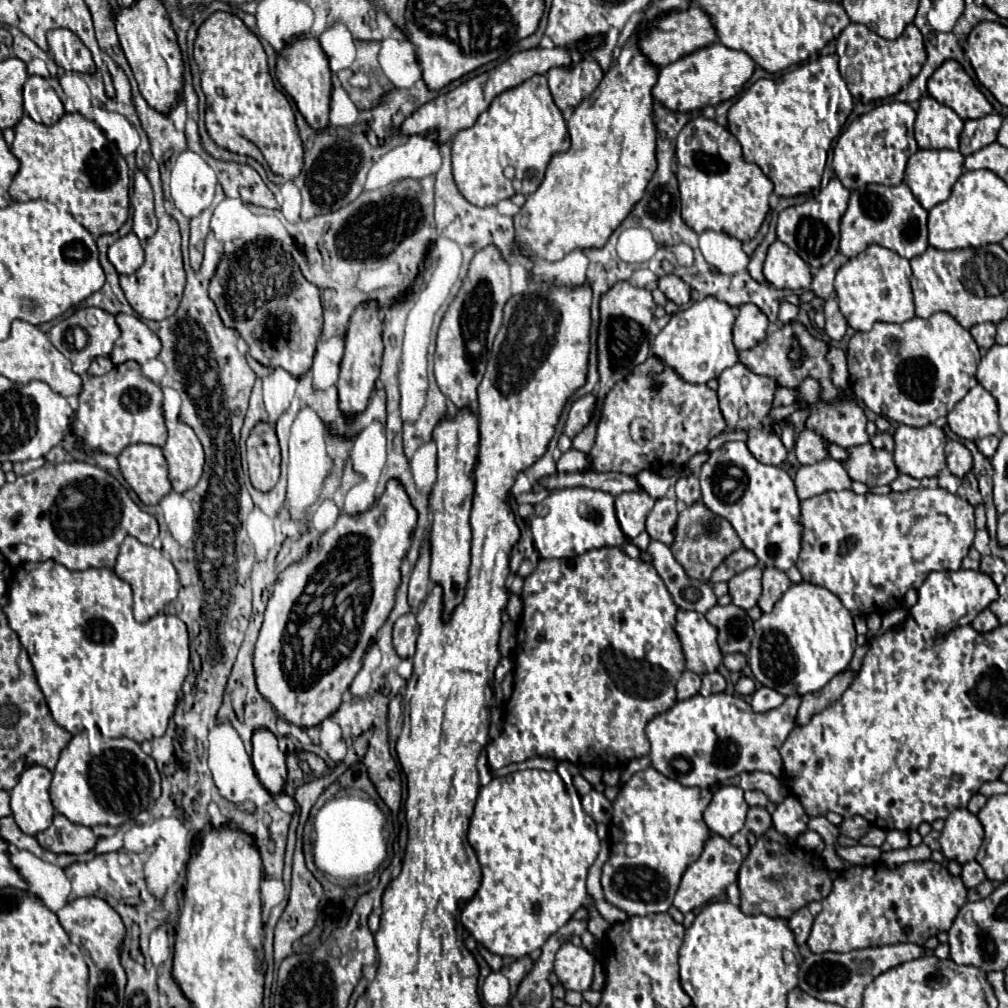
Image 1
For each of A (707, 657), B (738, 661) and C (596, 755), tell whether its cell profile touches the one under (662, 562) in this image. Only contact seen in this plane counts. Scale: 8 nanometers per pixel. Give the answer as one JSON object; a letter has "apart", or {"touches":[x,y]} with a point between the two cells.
{"A":{"touches":[692,610]},"B":"apart","C":{"touches":[665,585]}}

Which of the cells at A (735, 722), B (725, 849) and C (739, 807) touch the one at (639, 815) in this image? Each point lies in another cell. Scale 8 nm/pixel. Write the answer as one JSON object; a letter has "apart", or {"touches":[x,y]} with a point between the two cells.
{"A":{"touches":[677,780]},"B":{"touches":[687,867]},"C":{"touches":[704,812]}}

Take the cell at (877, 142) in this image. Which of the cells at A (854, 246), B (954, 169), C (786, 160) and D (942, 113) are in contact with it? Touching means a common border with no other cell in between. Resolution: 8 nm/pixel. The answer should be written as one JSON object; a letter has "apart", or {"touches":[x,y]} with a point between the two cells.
{"A":{"touches":[877,183]},"B":{"touches":[907,163]},"C":{"touches":[835,141]},"D":{"touches":[913,128]}}

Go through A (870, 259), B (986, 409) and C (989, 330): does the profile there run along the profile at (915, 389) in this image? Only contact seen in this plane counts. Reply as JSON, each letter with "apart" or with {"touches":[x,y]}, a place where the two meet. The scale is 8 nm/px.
{"A":{"touches":[886,322]},"B":{"touches":[960,400]},"C":{"touches":[975,341]}}

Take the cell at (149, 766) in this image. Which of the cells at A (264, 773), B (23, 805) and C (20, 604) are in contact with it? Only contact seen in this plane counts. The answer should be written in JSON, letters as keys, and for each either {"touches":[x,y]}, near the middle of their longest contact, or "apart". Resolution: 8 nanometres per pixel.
{"A":"apart","B":{"touches":[49,795]},"C":{"touches":[108,738]}}

